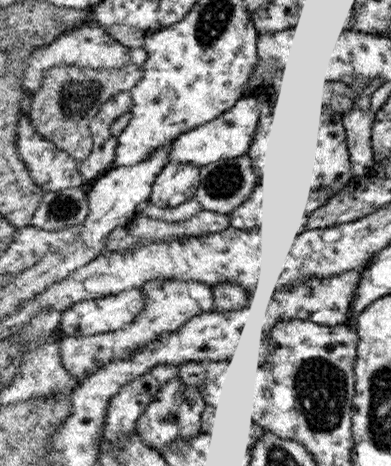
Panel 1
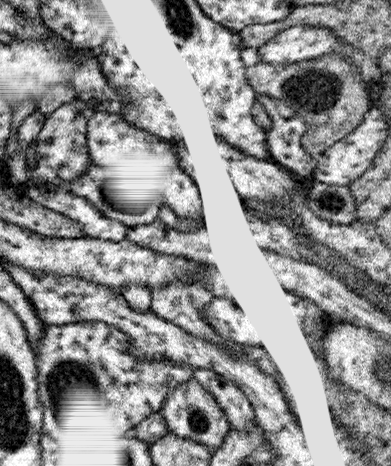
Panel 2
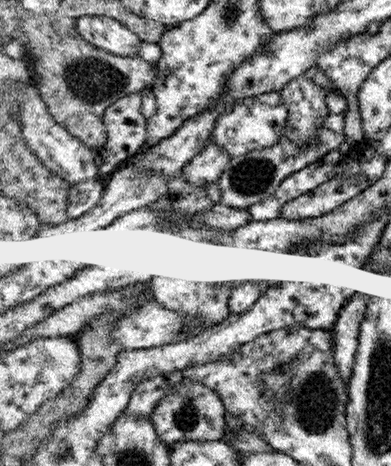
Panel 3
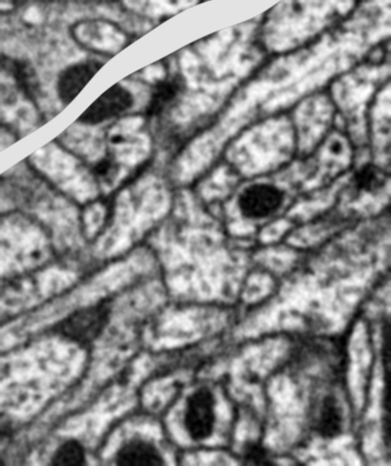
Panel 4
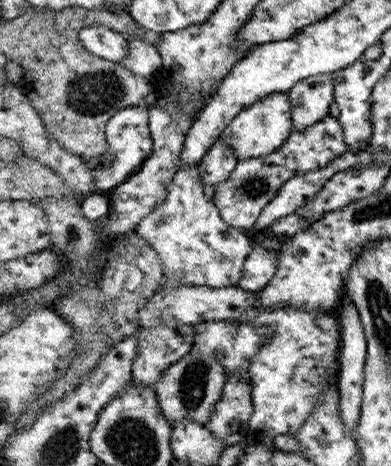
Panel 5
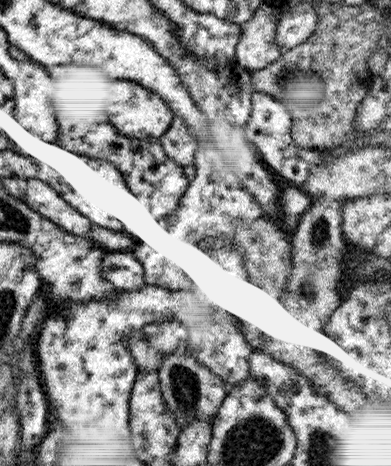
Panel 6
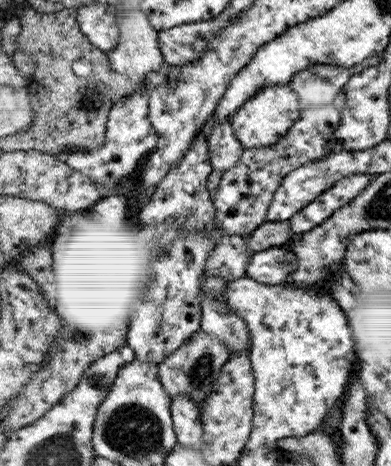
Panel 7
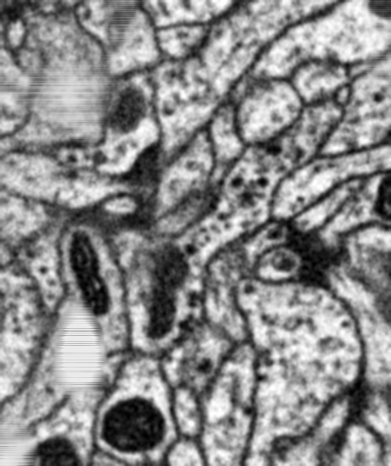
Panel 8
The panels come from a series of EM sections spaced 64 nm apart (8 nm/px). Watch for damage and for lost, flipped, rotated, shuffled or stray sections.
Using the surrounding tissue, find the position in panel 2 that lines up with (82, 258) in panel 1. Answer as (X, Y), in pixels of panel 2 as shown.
(313, 254)

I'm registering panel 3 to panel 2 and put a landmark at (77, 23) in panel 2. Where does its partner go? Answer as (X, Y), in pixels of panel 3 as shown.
(299, 6)

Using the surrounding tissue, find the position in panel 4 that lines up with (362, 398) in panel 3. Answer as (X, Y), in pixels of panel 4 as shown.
(371, 409)

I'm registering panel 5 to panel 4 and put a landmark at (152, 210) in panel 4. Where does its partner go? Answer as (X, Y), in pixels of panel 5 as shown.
(148, 203)

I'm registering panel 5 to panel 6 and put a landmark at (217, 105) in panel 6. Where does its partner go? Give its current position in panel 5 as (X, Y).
(181, 116)

